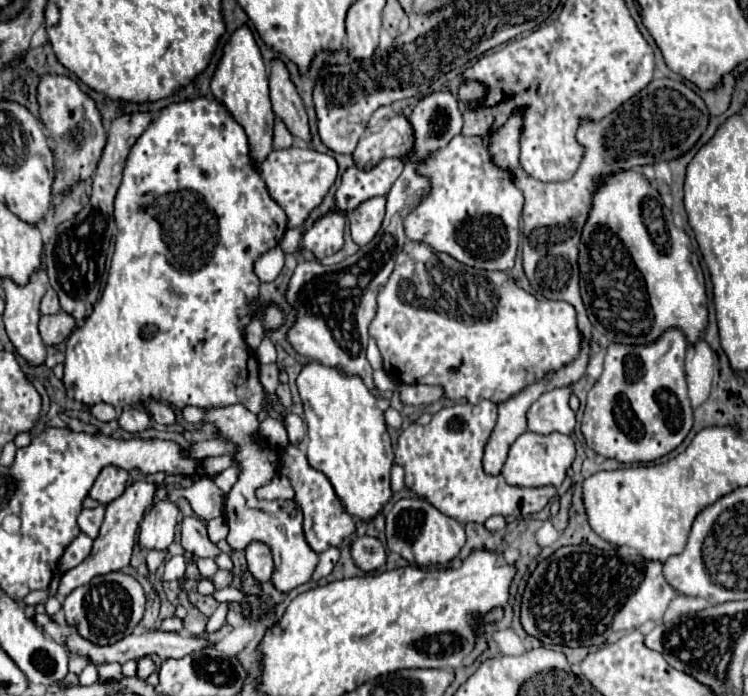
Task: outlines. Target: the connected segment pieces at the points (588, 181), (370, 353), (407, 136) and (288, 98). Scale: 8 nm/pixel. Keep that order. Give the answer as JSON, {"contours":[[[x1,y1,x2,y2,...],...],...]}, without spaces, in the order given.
{"contours":[[[669,78,653,80,637,96,629,98,615,112,599,122,581,120,577,128,577,140,585,148,583,162,575,176,567,182,539,182,525,170,515,170,515,186,525,196,523,206,523,268,531,286,549,300,569,302,577,312,577,326,583,338,591,340,591,322,579,294,579,268,577,268,577,244,587,210,591,208,591,190,595,190,595,178,607,174,607,170,629,170,643,164,655,164,659,160,671,160,685,154,707,128,707,106,699,94,695,94,685,82]],[[369,342,366,357,374,370,383,369,383,361,376,342]],[[403,114,387,120,381,132,363,136,353,152,355,166,369,170,383,158,403,158,413,146,413,130]],[[271,60,269,72,269,90,271,90,271,104,275,116,283,118,287,128,293,136,299,136,303,142,309,144,309,126,305,106,295,90,295,84,289,80,289,70,281,60]]]}

